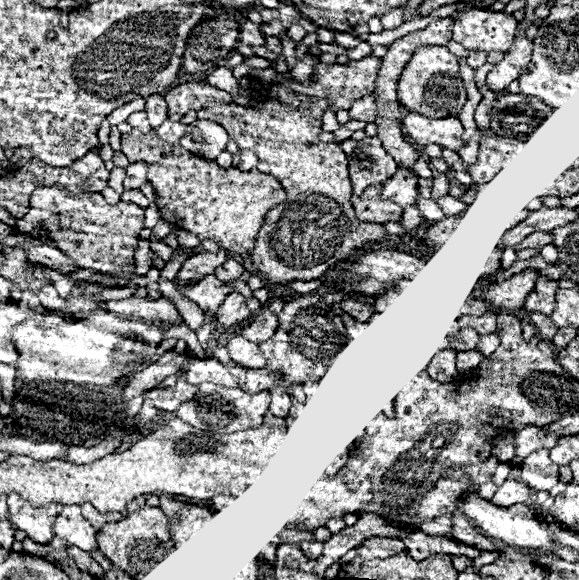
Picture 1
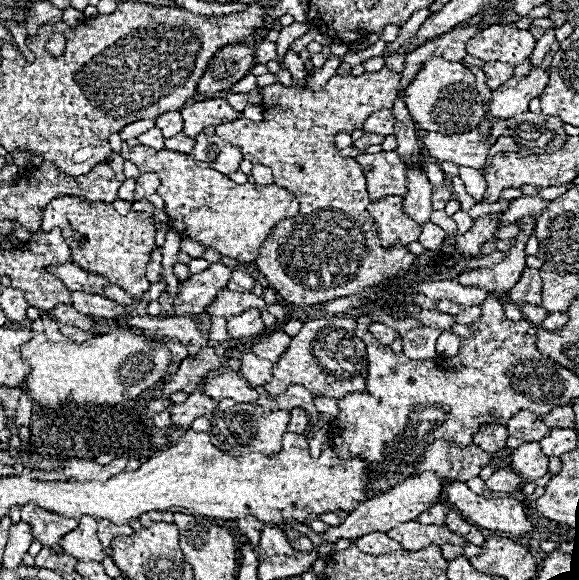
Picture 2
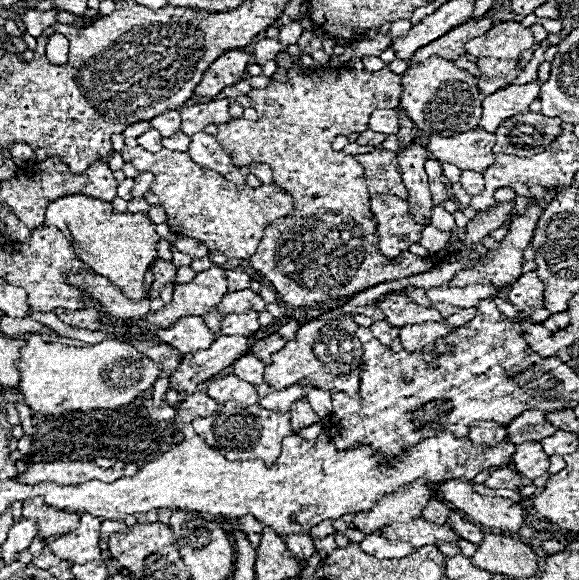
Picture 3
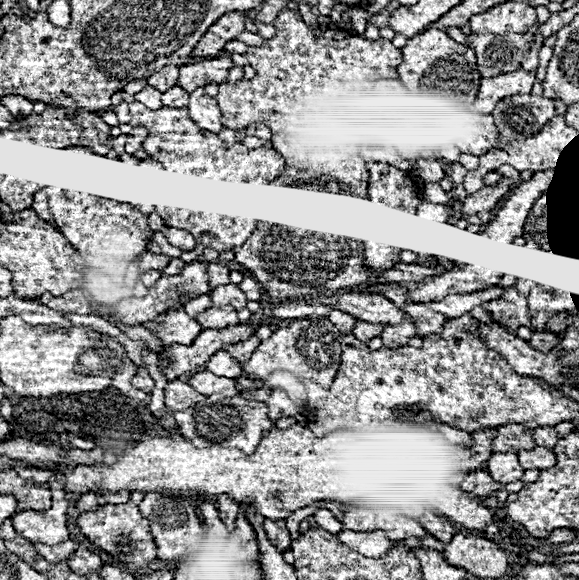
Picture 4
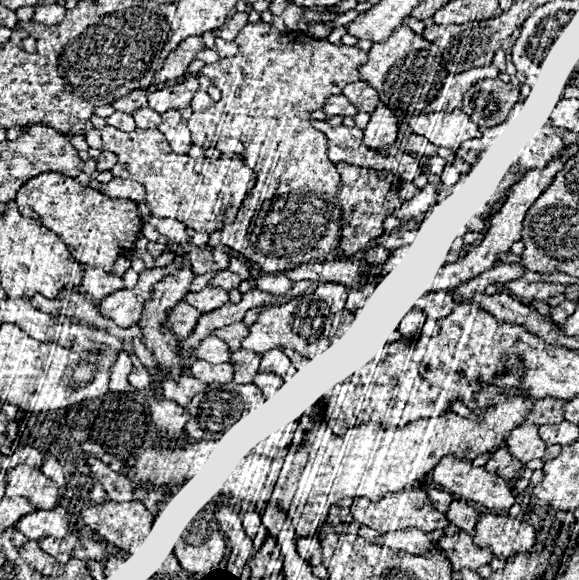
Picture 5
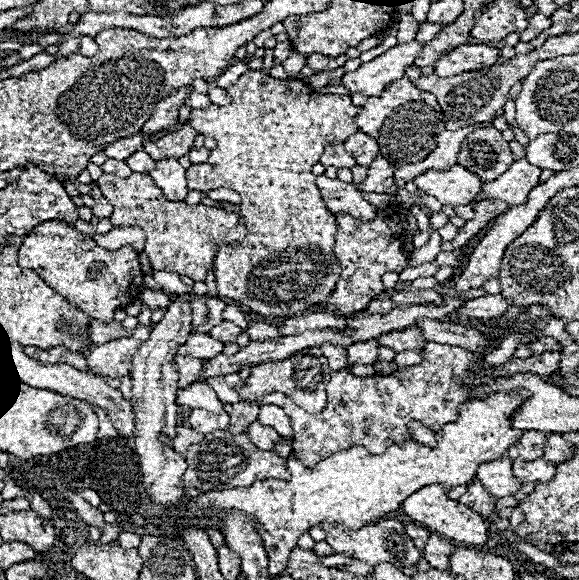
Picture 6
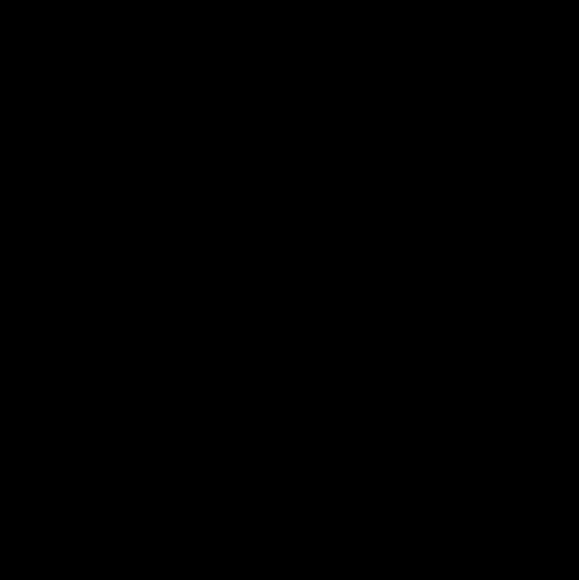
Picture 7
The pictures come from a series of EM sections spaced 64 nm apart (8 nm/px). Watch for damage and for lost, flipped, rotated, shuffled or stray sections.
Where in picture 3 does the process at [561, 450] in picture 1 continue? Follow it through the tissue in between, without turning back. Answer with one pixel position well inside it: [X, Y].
[562, 443]

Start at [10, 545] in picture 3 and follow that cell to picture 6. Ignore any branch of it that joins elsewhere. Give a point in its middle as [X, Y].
[8, 554]

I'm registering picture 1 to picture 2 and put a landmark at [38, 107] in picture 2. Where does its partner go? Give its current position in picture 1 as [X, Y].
[29, 98]

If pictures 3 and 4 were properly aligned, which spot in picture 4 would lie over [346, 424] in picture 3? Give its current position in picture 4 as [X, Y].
[325, 417]

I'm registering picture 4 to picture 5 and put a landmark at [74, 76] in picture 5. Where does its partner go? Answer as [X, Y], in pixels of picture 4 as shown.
[101, 51]

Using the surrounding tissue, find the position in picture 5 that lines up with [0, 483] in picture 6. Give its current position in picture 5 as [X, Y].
[7, 439]

